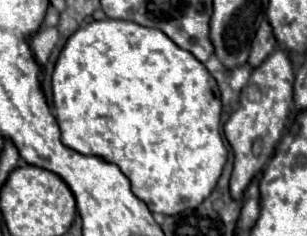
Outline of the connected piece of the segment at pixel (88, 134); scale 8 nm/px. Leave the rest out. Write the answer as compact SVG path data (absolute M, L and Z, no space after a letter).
M104 19L104 21L92 21L86 27L78 29L62 49L56 69L52 74L52 107L53 114L58 121L58 127L62 129L62 143L82 155L94 155L100 157L108 163L114 163L120 167L120 171L130 179L132 193L140 197L152 213L164 213L164 215L178 215L186 209L194 209L194 205L200 205L216 187L222 169L228 159L228 151L224 145L223 138L220 137L220 115L222 115L222 101L220 101L220 89L216 79L208 73L208 69L190 53L180 49L172 39L166 37L160 29L150 29L142 27L132 21L114 21L114 19Z

